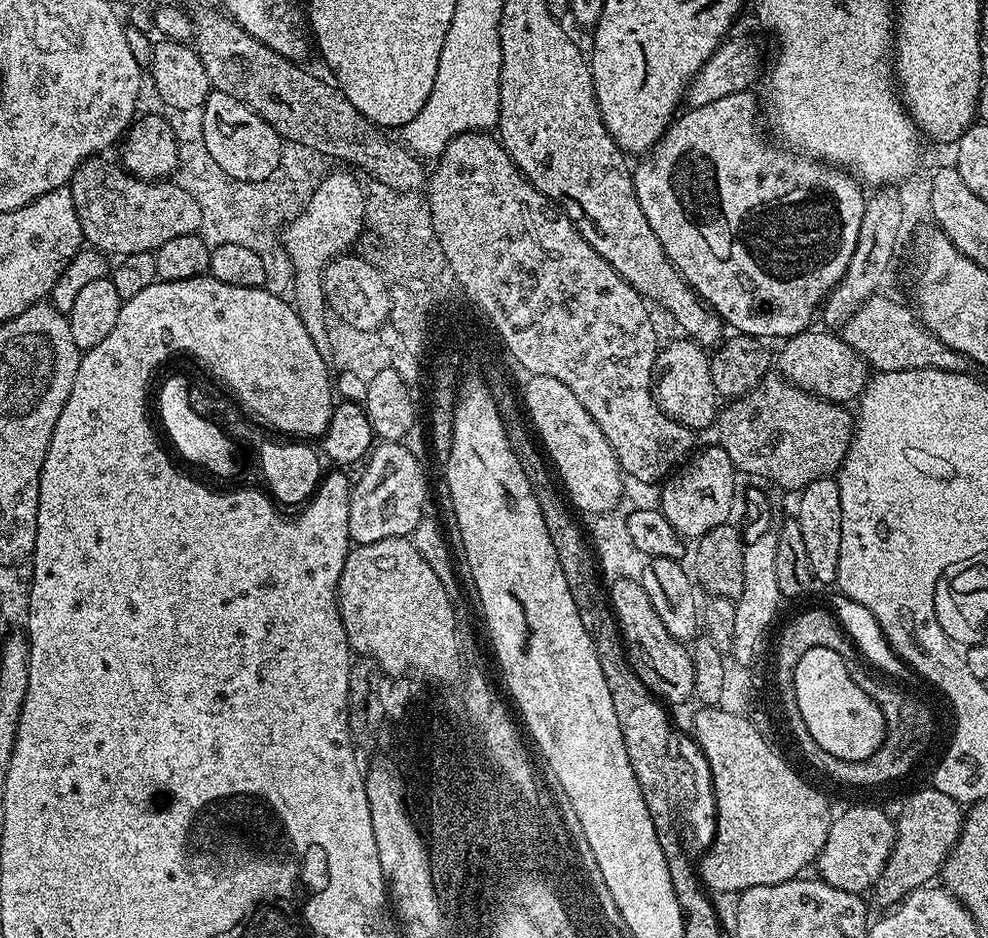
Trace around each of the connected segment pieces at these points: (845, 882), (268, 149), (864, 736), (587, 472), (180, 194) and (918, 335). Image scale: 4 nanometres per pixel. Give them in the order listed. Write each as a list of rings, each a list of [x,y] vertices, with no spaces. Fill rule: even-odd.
[[[856,804],[833,819],[830,830],[826,834],[826,842],[814,861],[814,868],[820,871],[817,872],[819,879],[825,880],[830,886],[838,886],[838,890],[864,894],[867,893],[867,888],[869,891],[875,885],[876,879],[882,874],[895,841],[896,826],[891,815],[888,817],[882,809],[871,808],[868,804]]]
[[[215,90],[209,91],[199,116],[200,132],[204,135],[201,136],[202,143],[206,146],[206,150],[210,150],[210,158],[214,158],[214,162],[218,162],[218,166],[222,166],[222,170],[226,170],[226,174],[230,174],[230,178],[246,182],[262,182],[281,170],[282,141],[280,136],[265,120],[258,118],[258,114],[254,114],[254,110],[250,110],[245,104],[238,102],[238,98],[230,98],[230,94],[222,94]]]
[[[814,646],[810,650],[806,650],[806,654],[802,654],[802,658],[798,658],[798,666],[794,670],[794,694],[797,695],[798,707],[802,712],[802,722],[806,722],[806,727],[810,730],[811,737],[814,738],[818,746],[822,746],[834,758],[849,761],[864,760],[870,758],[882,746],[884,742],[884,718],[882,710],[875,704],[874,698],[870,698],[869,694],[866,694],[857,683],[851,681],[850,673],[846,668],[845,662],[843,662],[843,658],[838,654],[834,654],[834,650],[830,650],[826,646]]]
[[[529,375],[527,379],[528,381],[524,384],[524,396],[522,392],[522,404],[526,409],[527,419],[530,421],[535,435],[544,443],[547,459],[550,461],[554,472],[554,467],[556,467],[557,473],[555,472],[555,475],[558,480],[558,475],[560,475],[561,481],[559,480],[559,483],[562,488],[562,483],[564,483],[565,489],[563,488],[563,491],[565,493],[568,491],[572,495],[571,507],[573,509],[581,508],[582,511],[588,512],[587,514],[614,513],[612,511],[619,506],[620,499],[624,496],[626,477],[620,470],[620,463],[606,438],[606,434],[602,434],[598,422],[594,422],[594,418],[590,418],[586,406],[582,406],[582,402],[578,402],[578,398],[570,390],[570,386],[562,386],[562,382],[558,382],[558,378]]]
[[[93,158],[80,164],[68,187],[74,198],[85,243],[106,256],[119,258],[153,252],[173,238],[199,233],[202,208],[175,181],[149,181],[130,175],[121,165]]]
[[[875,294],[869,297],[868,301],[863,303],[857,311],[845,323],[842,325],[840,335],[843,337],[845,342],[858,353],[865,361],[869,363],[869,367],[876,372],[890,373],[894,370],[922,370],[923,368],[933,368],[934,370],[950,370],[951,372],[968,372],[970,368],[970,362],[962,354],[958,354],[958,350],[950,350],[950,346],[946,346],[946,342],[942,342],[942,338],[938,338],[934,333],[920,321],[919,315],[911,307],[908,308],[904,304],[899,304],[896,300],[890,300],[883,294]]]

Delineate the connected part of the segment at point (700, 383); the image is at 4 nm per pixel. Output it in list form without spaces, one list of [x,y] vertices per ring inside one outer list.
[[[672,340],[659,349],[654,373],[654,395],[660,409],[687,428],[708,428],[718,420],[718,397],[714,378],[710,378],[710,356],[696,341]]]

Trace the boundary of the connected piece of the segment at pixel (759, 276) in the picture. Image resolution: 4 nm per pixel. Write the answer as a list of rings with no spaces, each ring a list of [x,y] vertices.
[[[751,91],[735,92],[726,98],[718,98],[718,102],[709,102],[707,106],[681,111],[669,124],[656,147],[641,159],[644,161],[640,165],[635,165],[632,185],[638,198],[638,206],[642,206],[642,214],[646,214],[646,222],[650,222],[650,230],[654,230],[658,242],[662,242],[670,263],[678,269],[684,281],[700,295],[701,300],[720,315],[720,319],[729,329],[757,338],[791,338],[805,331],[811,325],[808,323],[812,319],[817,319],[828,293],[846,274],[854,248],[858,246],[858,232],[862,223],[866,193],[864,194],[865,189],[860,181],[842,168],[834,168],[830,164],[797,154],[784,146],[775,148],[774,145],[767,144],[756,129],[758,100],[752,95]]]

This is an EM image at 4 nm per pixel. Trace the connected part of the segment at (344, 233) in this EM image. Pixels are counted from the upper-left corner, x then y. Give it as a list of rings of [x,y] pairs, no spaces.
[[[332,172],[324,181],[317,183],[314,194],[303,205],[302,211],[293,217],[292,223],[282,232],[284,252],[294,266],[296,275],[294,307],[306,326],[306,334],[310,334],[314,346],[318,346],[322,353],[328,351],[328,338],[324,337],[322,331],[322,322],[326,317],[322,286],[324,267],[337,256],[345,255],[351,249],[348,247],[351,244],[353,247],[359,241],[366,228],[364,222],[366,192],[363,187],[360,189],[359,182],[351,176],[353,173],[348,172]]]

